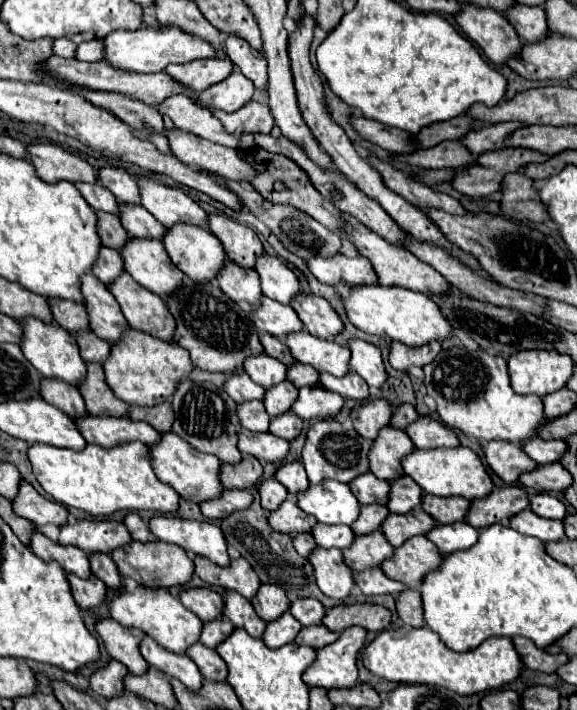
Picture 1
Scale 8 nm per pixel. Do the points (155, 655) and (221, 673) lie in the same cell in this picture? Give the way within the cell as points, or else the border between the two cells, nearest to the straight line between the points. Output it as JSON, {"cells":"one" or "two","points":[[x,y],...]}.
{"cells":"two","points":[[185,655],[187,655],[191,660],[193,660],[193,662],[199,667],[201,674],[204,676],[204,679]]}

